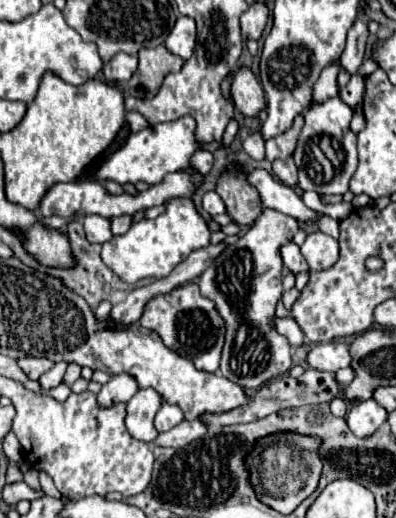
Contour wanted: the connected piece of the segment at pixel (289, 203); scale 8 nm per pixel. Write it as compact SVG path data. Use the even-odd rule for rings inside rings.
M253 170L247 178L257 188L259 196L261 196L261 202L267 208L273 208L277 212L293 216L295 220L299 220L303 224L311 224L319 218L317 212L309 210L303 204L303 200L295 194L293 188L289 188L283 182L275 180L267 170Z

